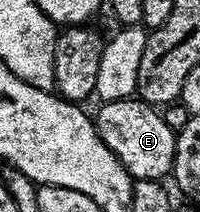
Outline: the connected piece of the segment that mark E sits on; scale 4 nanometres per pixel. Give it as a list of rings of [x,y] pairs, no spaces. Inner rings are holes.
[[[130,96],[124,99],[116,99],[115,102],[101,102],[97,106],[98,114],[93,114],[92,120],[100,139],[120,159],[120,163],[129,171],[134,181],[162,181],[171,176],[174,167],[174,154],[178,152],[178,143],[176,140],[175,126],[170,126],[164,118],[161,117],[159,110],[153,105],[149,105],[137,96]]]

